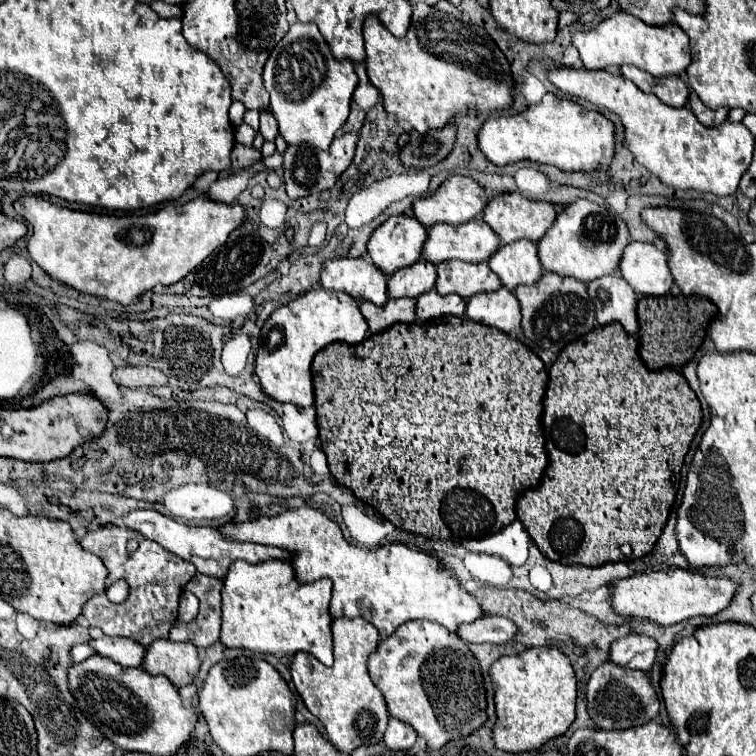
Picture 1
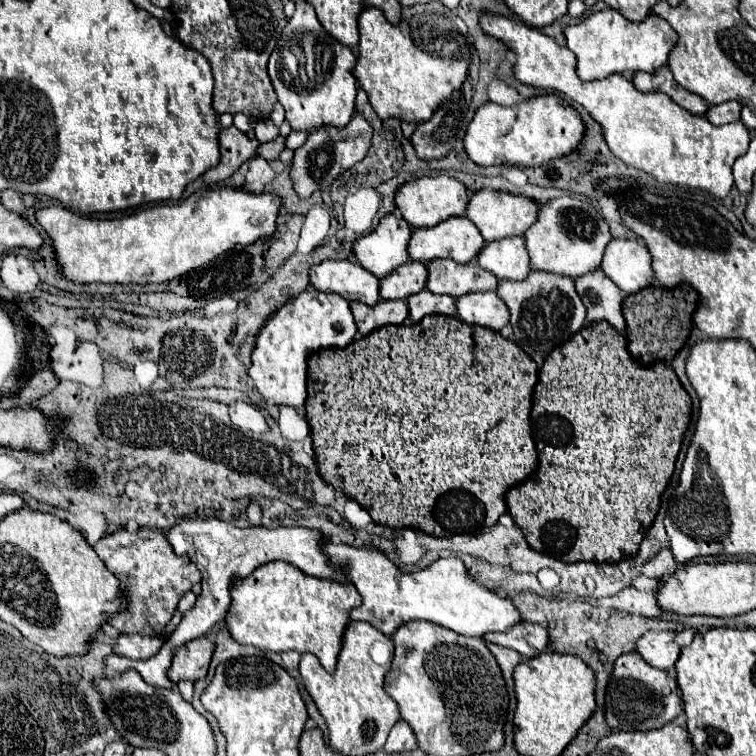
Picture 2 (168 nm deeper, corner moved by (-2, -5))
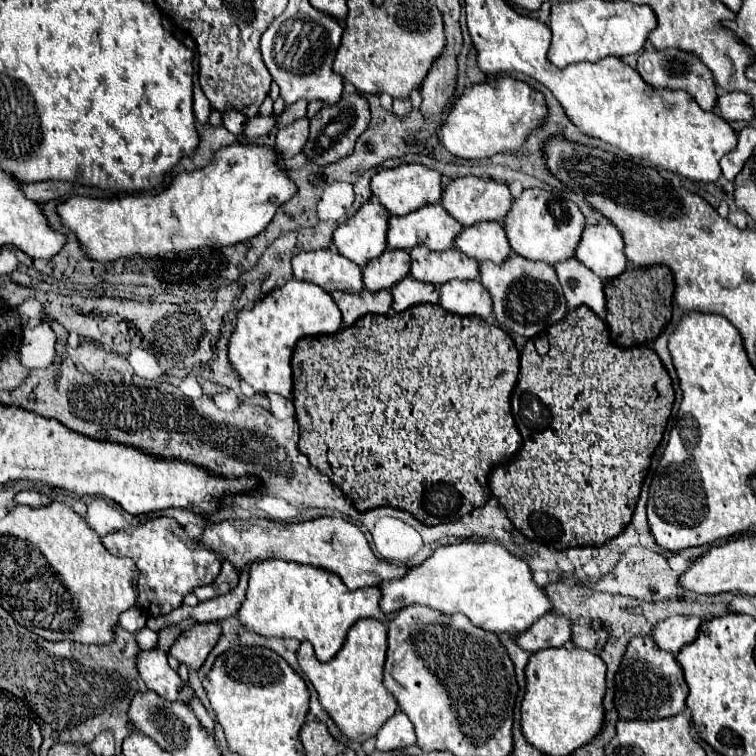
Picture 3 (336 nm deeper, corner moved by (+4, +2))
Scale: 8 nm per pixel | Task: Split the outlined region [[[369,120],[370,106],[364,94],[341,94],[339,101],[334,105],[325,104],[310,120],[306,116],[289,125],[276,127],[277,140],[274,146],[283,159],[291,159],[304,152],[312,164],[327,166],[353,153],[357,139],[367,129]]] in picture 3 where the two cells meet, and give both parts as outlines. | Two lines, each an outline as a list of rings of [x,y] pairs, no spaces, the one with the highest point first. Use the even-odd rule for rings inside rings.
[[[341,94],[334,105],[325,104],[310,119],[310,132],[304,155],[309,162],[318,166],[327,166],[353,153],[359,136],[367,129],[370,120],[370,106],[364,94]]]
[[[306,116],[289,125],[278,126],[276,131],[275,149],[283,159],[291,159],[304,152],[310,132],[310,120]]]

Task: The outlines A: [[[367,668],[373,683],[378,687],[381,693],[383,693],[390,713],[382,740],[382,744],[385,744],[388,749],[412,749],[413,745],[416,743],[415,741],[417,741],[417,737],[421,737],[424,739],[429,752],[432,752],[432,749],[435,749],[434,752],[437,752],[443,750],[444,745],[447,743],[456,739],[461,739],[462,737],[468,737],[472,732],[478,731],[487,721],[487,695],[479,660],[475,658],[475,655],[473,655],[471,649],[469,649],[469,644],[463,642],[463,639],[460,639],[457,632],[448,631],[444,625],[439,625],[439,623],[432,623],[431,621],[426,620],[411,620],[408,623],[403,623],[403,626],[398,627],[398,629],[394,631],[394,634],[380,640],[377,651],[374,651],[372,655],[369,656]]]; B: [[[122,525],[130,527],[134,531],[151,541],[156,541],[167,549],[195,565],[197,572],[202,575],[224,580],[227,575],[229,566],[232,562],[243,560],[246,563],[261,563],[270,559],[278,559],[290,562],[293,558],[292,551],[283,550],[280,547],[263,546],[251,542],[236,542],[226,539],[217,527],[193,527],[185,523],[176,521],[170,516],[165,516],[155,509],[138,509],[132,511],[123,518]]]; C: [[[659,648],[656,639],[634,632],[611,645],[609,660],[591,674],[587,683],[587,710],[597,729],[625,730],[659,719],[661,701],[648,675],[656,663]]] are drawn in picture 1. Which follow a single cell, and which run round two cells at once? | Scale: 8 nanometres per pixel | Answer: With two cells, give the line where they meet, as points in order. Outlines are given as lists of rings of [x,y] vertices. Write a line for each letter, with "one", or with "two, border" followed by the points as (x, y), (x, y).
A: two, border (390, 716), (392, 715), (406, 722), (418, 736)
B: one
C: two, border (609, 660), (618, 665), (647, 672)

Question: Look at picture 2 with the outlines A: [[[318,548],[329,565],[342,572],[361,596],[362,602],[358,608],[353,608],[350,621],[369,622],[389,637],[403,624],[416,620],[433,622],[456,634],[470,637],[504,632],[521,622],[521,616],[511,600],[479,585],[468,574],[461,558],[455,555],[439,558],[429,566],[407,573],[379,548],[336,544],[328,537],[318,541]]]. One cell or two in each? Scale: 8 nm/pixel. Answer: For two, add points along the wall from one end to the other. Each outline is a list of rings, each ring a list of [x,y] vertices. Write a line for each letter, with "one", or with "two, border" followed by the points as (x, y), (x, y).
A: one

